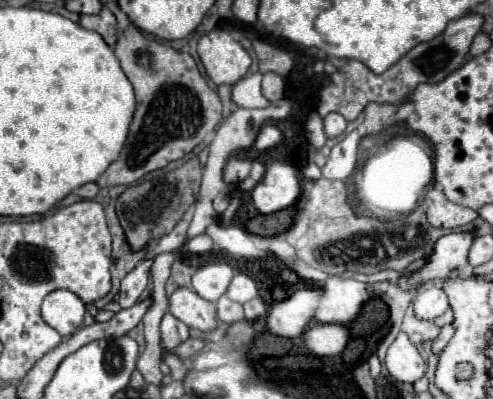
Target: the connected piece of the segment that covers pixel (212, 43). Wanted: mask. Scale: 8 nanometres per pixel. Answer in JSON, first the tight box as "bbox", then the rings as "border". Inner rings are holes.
{"bbox":[197,29,251,85],"border":[[[215,29],[205,33],[197,45],[205,73],[215,85],[233,85],[249,69],[251,57],[227,31]]]}

